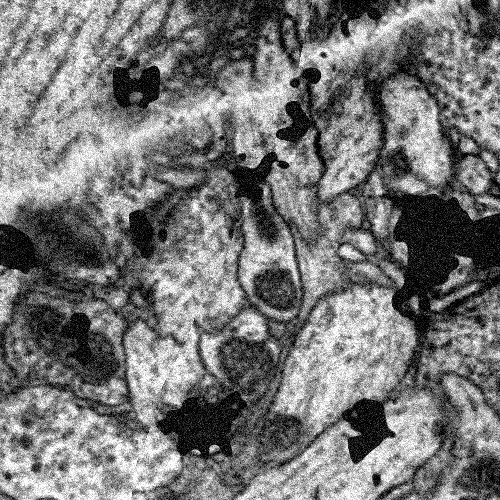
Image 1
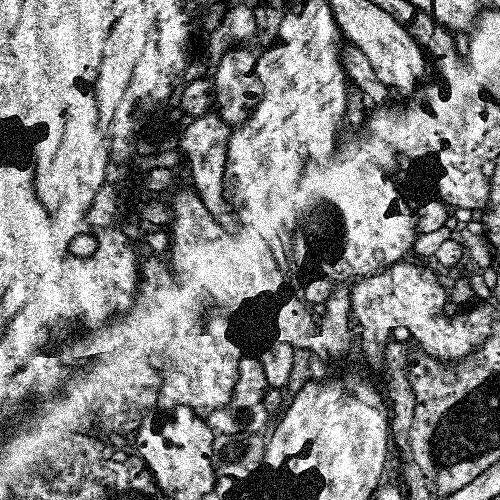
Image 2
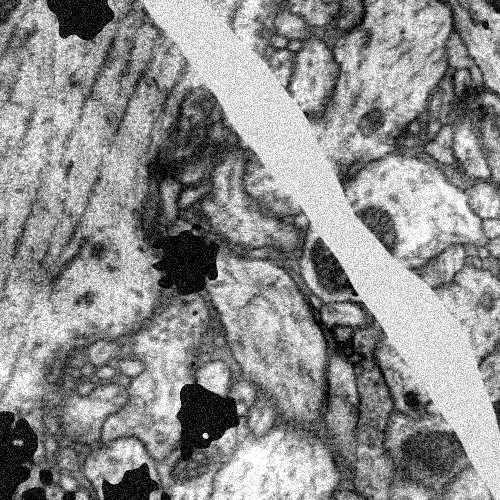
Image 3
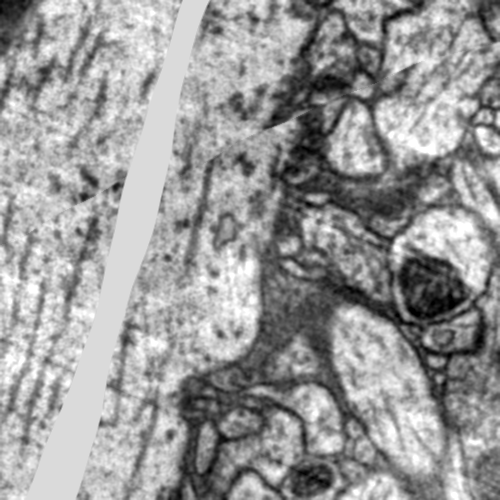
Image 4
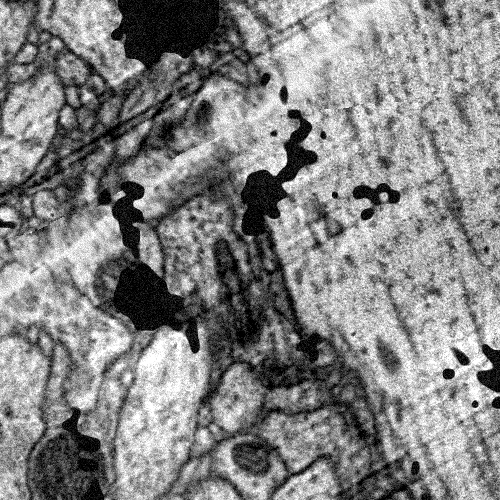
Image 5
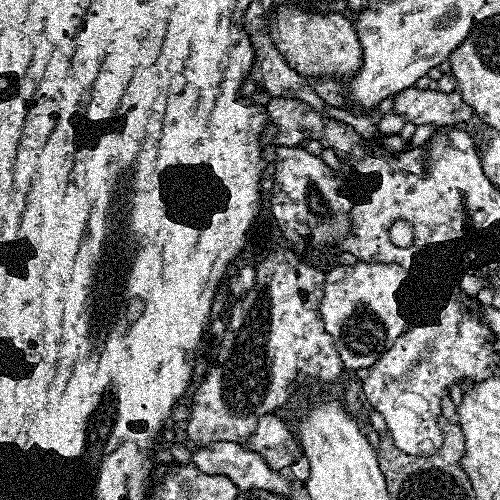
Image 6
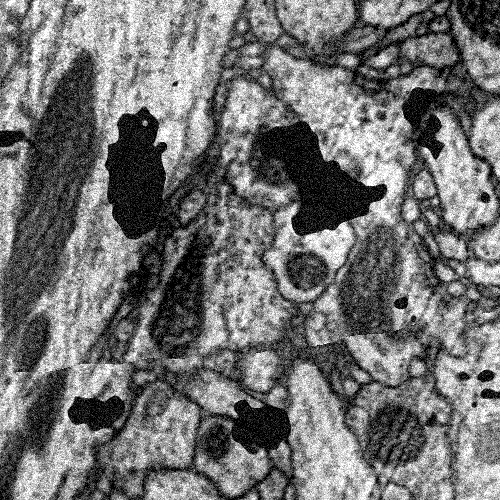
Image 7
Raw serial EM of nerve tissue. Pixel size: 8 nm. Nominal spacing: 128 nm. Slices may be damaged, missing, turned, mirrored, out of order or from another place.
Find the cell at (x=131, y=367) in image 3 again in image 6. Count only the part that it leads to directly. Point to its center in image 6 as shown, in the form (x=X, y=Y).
(x=279, y=446)

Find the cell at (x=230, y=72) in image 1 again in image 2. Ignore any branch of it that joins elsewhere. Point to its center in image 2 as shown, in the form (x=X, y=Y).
(x=199, y=98)

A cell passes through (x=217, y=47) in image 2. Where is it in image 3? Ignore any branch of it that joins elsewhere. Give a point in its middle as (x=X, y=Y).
(x=318, y=1)

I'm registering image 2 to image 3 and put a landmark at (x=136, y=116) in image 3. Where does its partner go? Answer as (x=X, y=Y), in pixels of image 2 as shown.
(x=113, y=113)

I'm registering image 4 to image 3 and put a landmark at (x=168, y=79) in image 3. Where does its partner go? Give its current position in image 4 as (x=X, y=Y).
(x=210, y=112)

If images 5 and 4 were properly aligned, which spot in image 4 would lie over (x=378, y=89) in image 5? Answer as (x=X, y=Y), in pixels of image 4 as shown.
(x=124, y=134)

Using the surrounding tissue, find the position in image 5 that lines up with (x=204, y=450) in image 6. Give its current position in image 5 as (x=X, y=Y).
(x=291, y=396)

